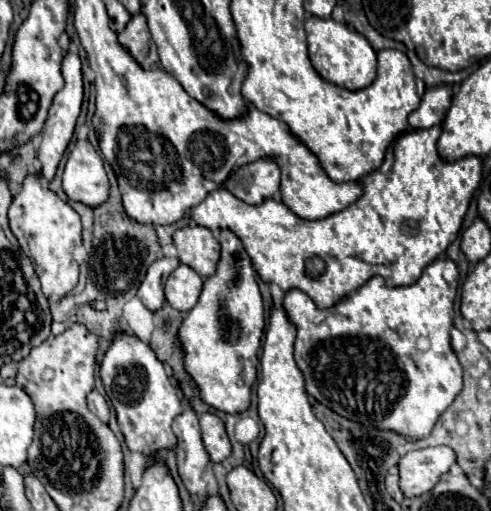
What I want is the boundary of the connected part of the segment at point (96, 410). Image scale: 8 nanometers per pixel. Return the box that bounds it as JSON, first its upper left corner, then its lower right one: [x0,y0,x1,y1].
[88,389,110,423]

